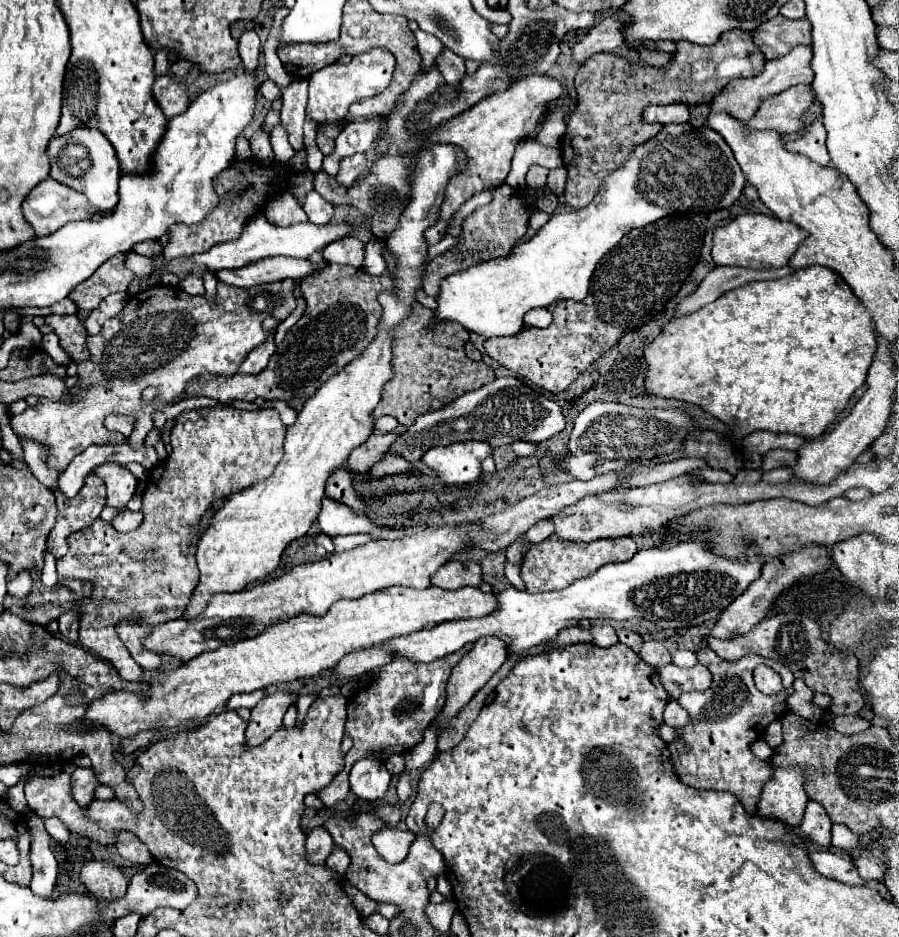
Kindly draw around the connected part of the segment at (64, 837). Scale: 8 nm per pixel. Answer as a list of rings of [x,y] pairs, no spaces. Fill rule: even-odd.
[[[55,817],[45,819],[45,829],[47,829],[47,833],[49,833],[55,841],[61,841],[61,843],[67,843],[69,837],[71,837],[69,829],[67,829],[59,819],[55,819]]]

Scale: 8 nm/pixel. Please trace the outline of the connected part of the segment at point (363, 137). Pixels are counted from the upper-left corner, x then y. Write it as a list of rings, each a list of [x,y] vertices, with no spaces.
[[[351,121],[349,125],[345,125],[345,129],[335,139],[337,143],[335,151],[323,159],[323,171],[329,175],[337,175],[339,159],[355,153],[365,153],[371,147],[377,133],[379,133],[377,121]]]

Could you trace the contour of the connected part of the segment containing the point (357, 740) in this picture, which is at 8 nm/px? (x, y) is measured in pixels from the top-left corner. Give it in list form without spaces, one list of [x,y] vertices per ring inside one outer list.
[[[465,645],[459,651],[435,659],[431,663],[411,663],[411,659],[395,657],[391,663],[383,665],[373,685],[354,694],[347,703],[347,723],[345,735],[353,739],[353,749],[345,755],[345,769],[339,773],[331,785],[321,789],[317,797],[327,805],[335,805],[349,795],[349,771],[355,761],[363,757],[375,757],[385,761],[393,753],[405,753],[417,745],[423,737],[423,729],[437,717],[445,701],[445,685],[451,669],[473,645]]]

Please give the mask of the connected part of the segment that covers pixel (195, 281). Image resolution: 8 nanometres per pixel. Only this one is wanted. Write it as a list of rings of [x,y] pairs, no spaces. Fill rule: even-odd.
[[[189,275],[181,281],[181,287],[191,293],[191,295],[203,295],[205,293],[205,287],[203,287],[203,279],[195,277],[195,275]]]

